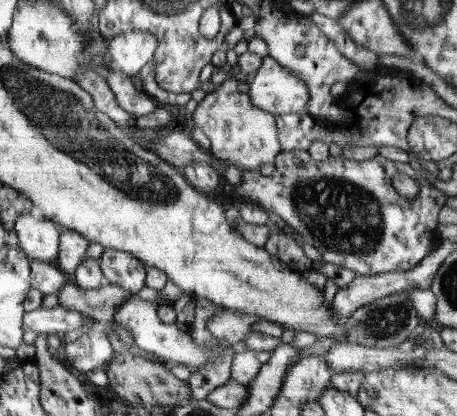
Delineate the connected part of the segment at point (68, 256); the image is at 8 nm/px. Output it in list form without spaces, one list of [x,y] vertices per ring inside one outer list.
[[[64,229],[59,243],[58,263],[60,270],[69,277],[76,271],[77,265],[88,257],[89,241],[80,233]]]

